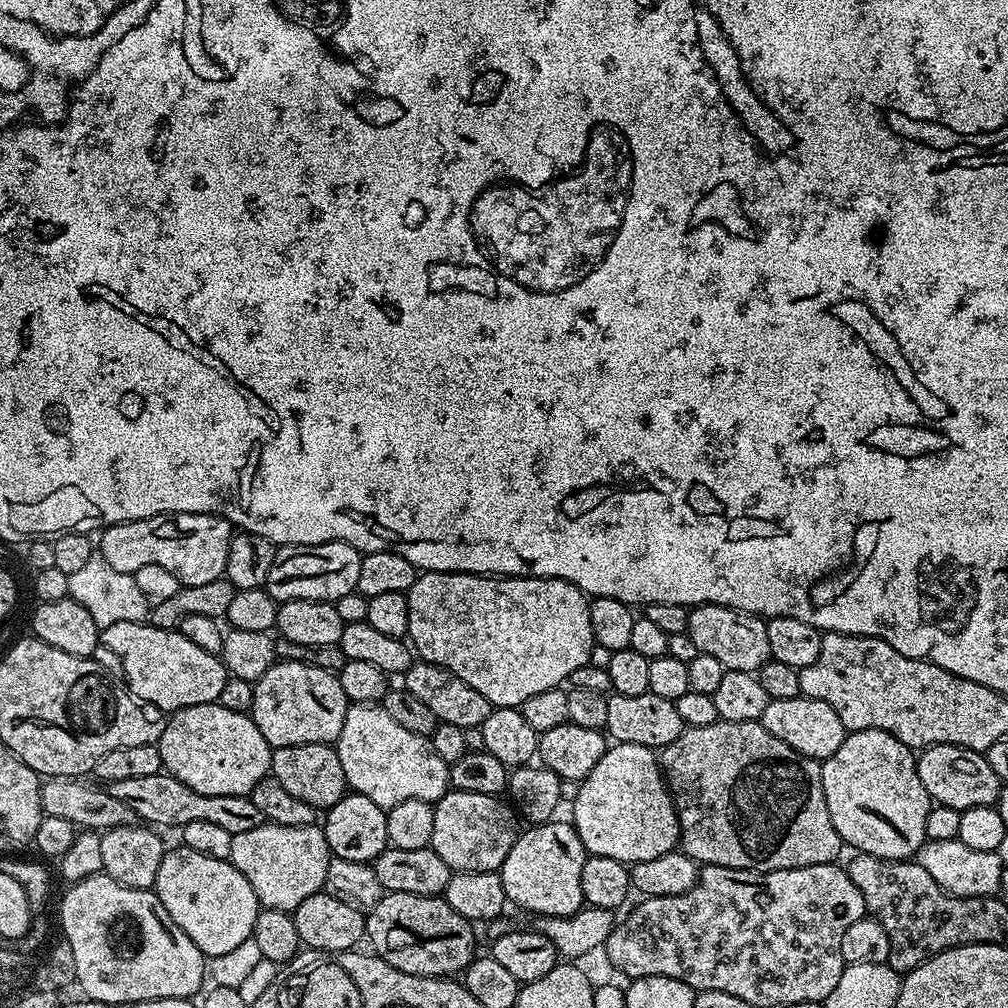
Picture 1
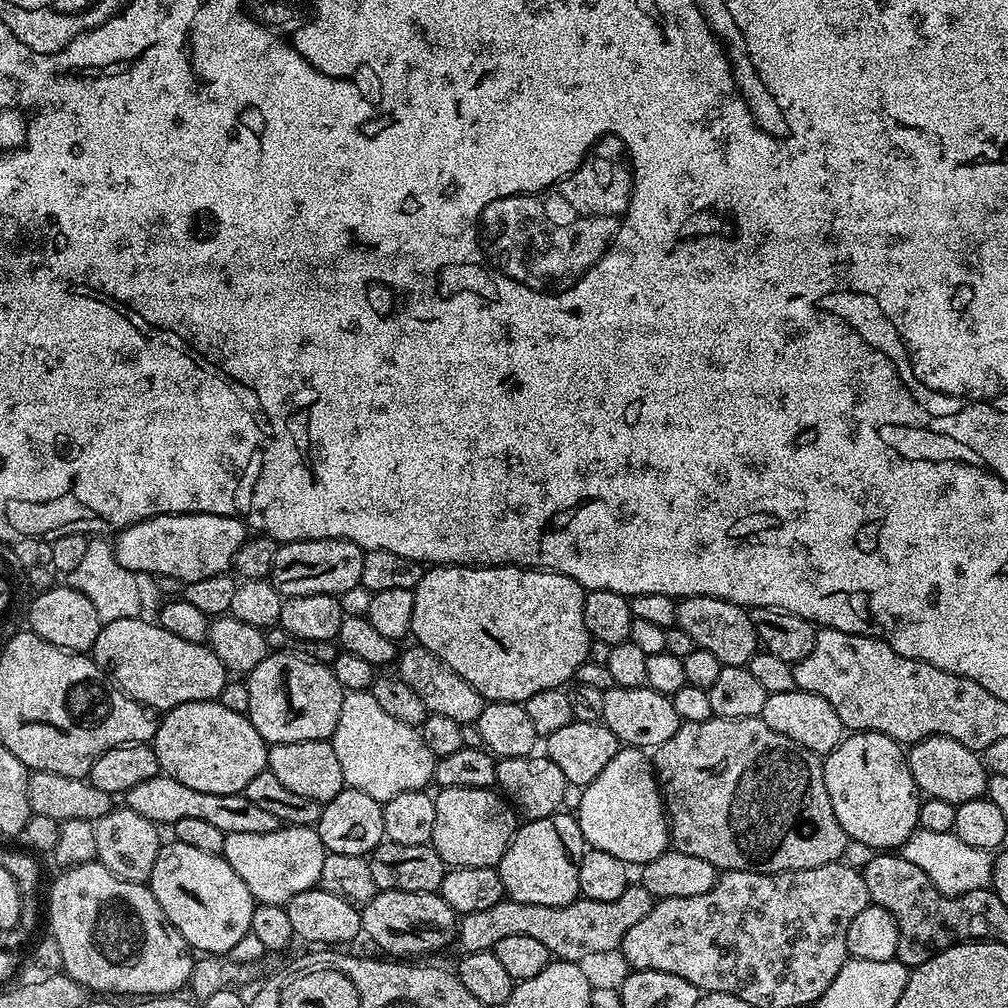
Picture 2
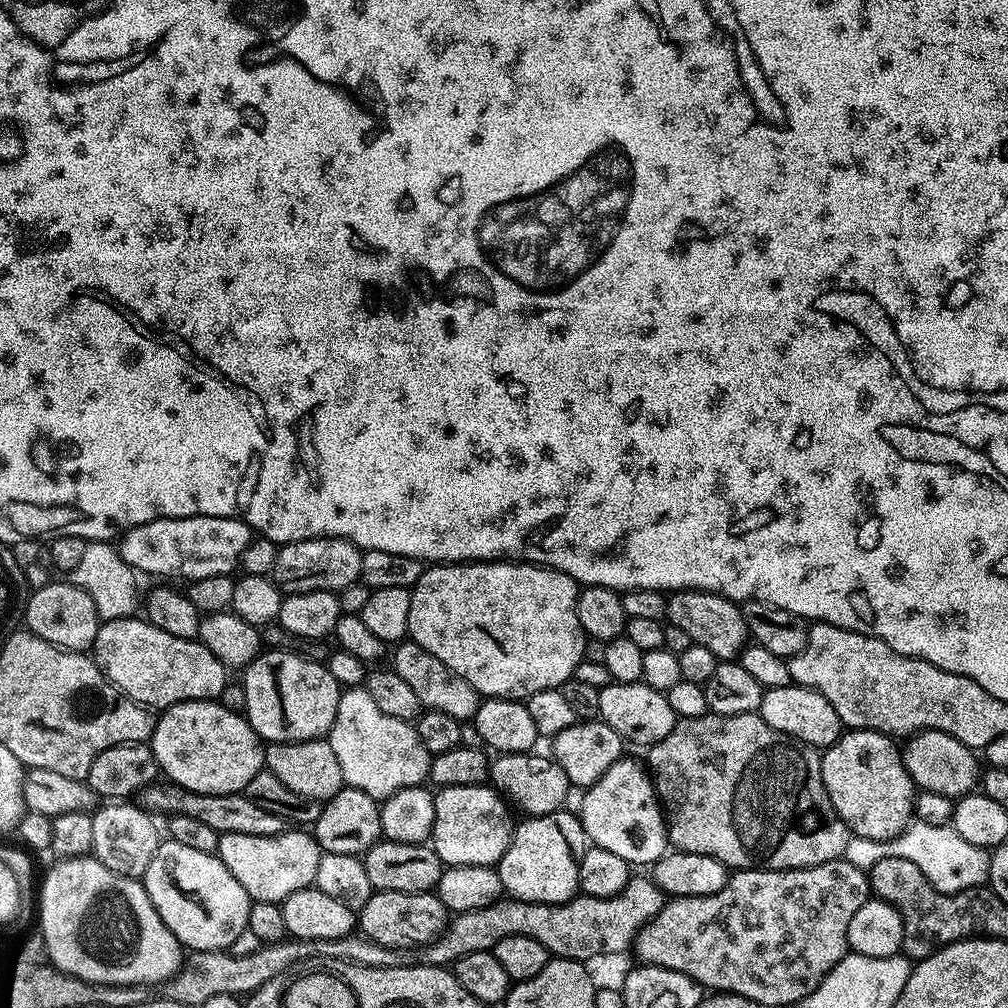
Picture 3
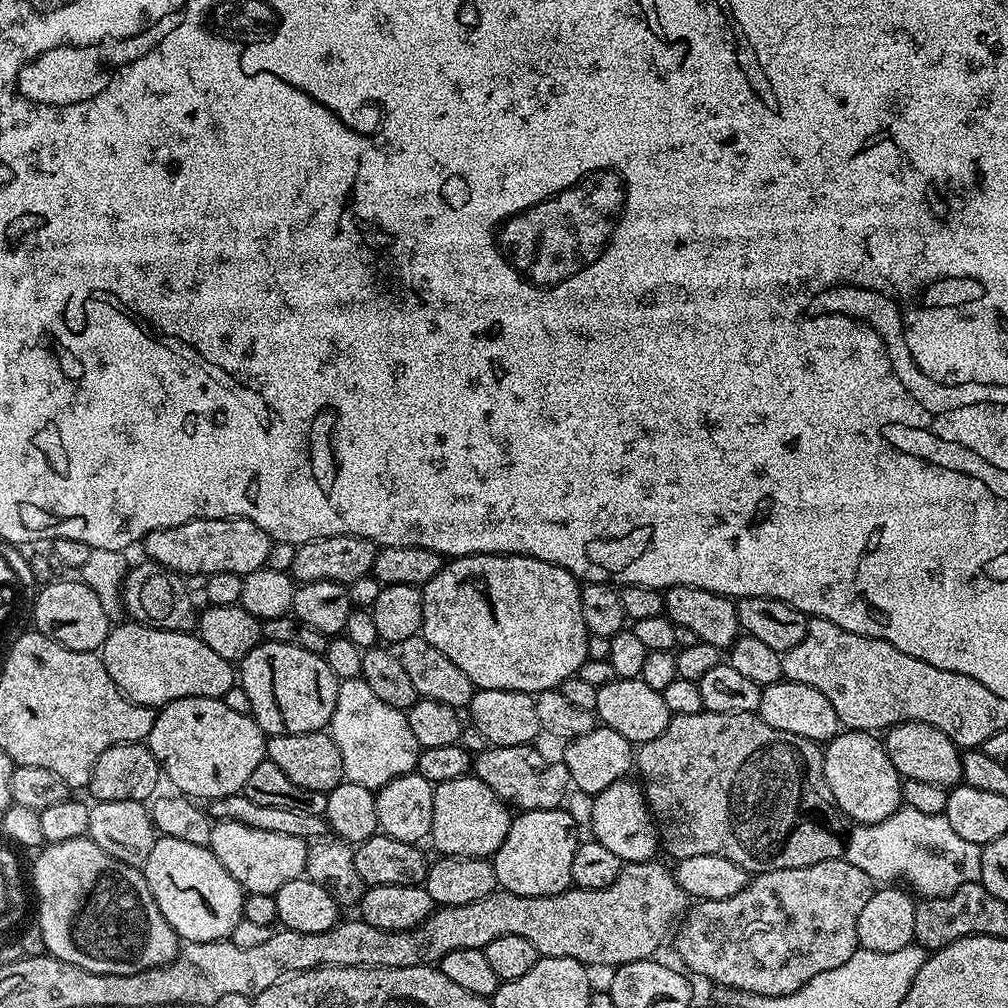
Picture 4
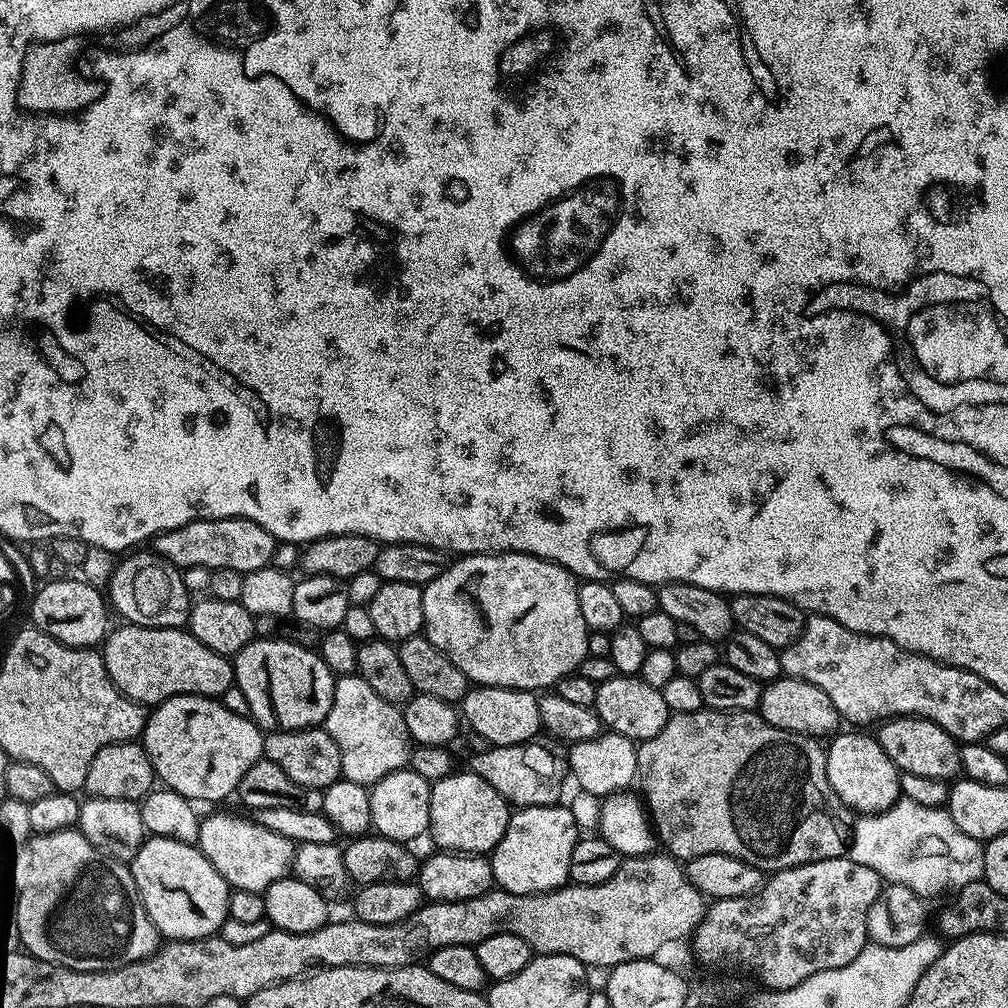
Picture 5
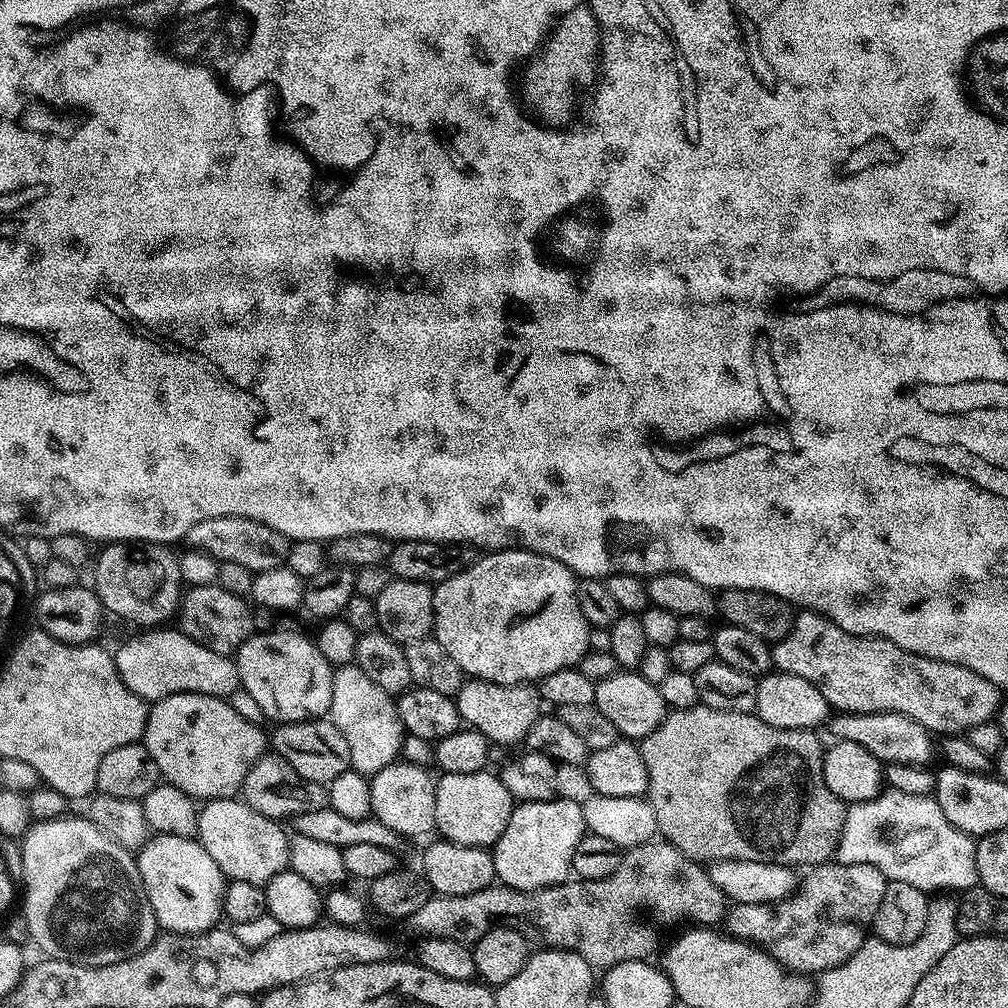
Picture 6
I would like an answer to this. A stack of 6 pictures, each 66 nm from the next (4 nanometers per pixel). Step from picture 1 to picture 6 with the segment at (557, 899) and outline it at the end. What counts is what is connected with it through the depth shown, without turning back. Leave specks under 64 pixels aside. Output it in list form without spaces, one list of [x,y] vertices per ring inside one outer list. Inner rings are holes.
[[[560,800],[530,801],[517,803],[510,814],[510,822],[506,822],[506,830],[497,838],[491,849],[494,858],[496,879],[505,888],[517,888],[523,892],[532,892],[535,888],[549,888],[555,884],[563,884],[569,879],[574,858],[574,846],[586,835],[584,826],[584,809],[581,801]]]

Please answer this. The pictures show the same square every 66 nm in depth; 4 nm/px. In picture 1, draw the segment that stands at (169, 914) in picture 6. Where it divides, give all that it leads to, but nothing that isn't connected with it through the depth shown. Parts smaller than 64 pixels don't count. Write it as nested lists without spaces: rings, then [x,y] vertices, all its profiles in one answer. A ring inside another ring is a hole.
[[[183,846],[165,851],[154,889],[156,897],[166,906],[166,914],[198,946],[205,957],[227,954],[241,942],[252,938],[254,922],[262,907],[250,882],[228,860],[210,858]]]

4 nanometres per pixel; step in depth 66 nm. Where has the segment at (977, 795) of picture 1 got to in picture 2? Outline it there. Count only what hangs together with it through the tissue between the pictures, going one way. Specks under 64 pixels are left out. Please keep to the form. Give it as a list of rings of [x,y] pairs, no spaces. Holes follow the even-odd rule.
[[[927,736],[925,740],[911,745],[906,755],[910,774],[917,789],[925,797],[957,805],[981,799],[987,793],[990,773],[984,767],[983,759],[966,746],[962,746],[962,742],[954,742],[954,738]]]

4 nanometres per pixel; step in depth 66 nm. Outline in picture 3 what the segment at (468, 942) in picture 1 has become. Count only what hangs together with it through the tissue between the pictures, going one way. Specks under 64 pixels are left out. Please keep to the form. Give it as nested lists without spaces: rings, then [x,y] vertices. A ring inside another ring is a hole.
[[[373,891],[370,902],[359,909],[358,928],[363,935],[387,948],[412,948],[439,935],[449,919],[448,909],[432,892]]]

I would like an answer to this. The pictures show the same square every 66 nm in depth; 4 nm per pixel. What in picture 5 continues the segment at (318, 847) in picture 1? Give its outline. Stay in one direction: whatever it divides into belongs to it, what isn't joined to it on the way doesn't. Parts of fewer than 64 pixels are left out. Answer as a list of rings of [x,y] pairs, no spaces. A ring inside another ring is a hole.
[[[228,812],[205,815],[200,821],[198,847],[233,889],[241,888],[262,894],[271,884],[292,872],[292,841],[282,838],[282,834],[274,834],[274,830],[266,830],[266,826],[256,823],[252,818],[243,820]]]

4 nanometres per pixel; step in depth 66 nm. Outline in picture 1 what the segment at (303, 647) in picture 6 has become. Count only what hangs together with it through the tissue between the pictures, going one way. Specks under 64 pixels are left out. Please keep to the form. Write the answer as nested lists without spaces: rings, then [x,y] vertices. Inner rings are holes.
[[[277,659],[276,663],[270,666],[270,670],[262,674],[262,678],[254,681],[254,702],[250,715],[258,730],[262,730],[262,738],[266,738],[266,742],[273,748],[299,744],[335,745],[342,734],[342,722],[346,722],[349,707],[350,701],[342,690],[342,682],[337,673],[302,662]]]

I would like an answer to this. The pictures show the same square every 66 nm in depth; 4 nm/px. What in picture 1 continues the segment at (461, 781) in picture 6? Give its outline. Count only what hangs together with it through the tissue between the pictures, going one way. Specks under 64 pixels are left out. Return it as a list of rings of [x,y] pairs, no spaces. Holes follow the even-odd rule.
[[[450,790],[434,804],[434,834],[430,847],[436,851],[438,858],[446,862],[453,872],[494,872],[506,862],[506,854],[510,854],[510,846],[514,846],[518,835],[516,828],[517,813],[503,804],[500,796],[487,796],[473,792],[457,792]]]

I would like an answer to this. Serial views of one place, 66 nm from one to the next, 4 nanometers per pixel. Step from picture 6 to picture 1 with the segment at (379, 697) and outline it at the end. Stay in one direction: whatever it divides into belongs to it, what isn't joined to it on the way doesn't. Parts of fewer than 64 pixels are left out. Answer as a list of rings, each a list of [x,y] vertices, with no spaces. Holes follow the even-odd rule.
[[[352,704],[334,747],[349,789],[357,796],[370,798],[370,802],[385,810],[407,800],[432,804],[450,791],[450,766],[438,758],[431,739],[404,729],[382,706]]]

